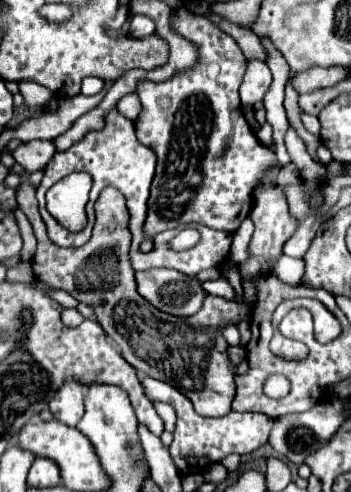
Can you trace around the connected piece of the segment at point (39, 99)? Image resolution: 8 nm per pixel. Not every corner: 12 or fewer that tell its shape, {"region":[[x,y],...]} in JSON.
{"region":[[19,83],[19,91],[29,107],[41,107],[49,101],[43,85]]}

